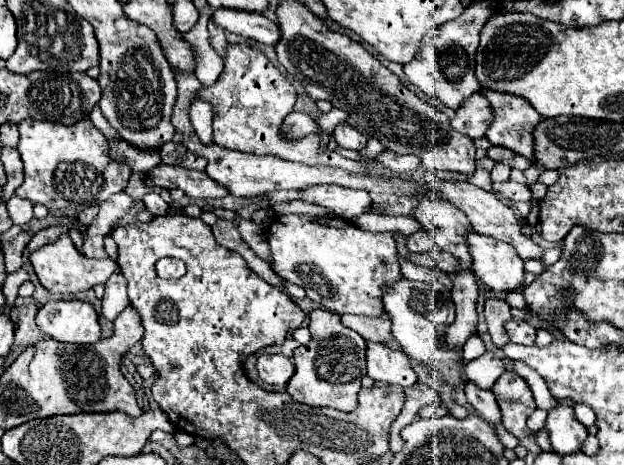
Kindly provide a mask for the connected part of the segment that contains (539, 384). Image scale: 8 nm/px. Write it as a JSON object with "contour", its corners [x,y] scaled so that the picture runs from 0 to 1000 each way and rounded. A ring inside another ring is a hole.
{"contour":[[[821,778],[821,796],[843,817],[843,826],[849,830],[849,839],[856,847],[856,860],[859,860],[859,873],[862,877],[872,882],[872,877],[881,877],[881,873],[888,877],[891,873],[891,860],[881,847],[875,822],[856,796],[849,796],[849,787],[843,787],[840,778]]]}

